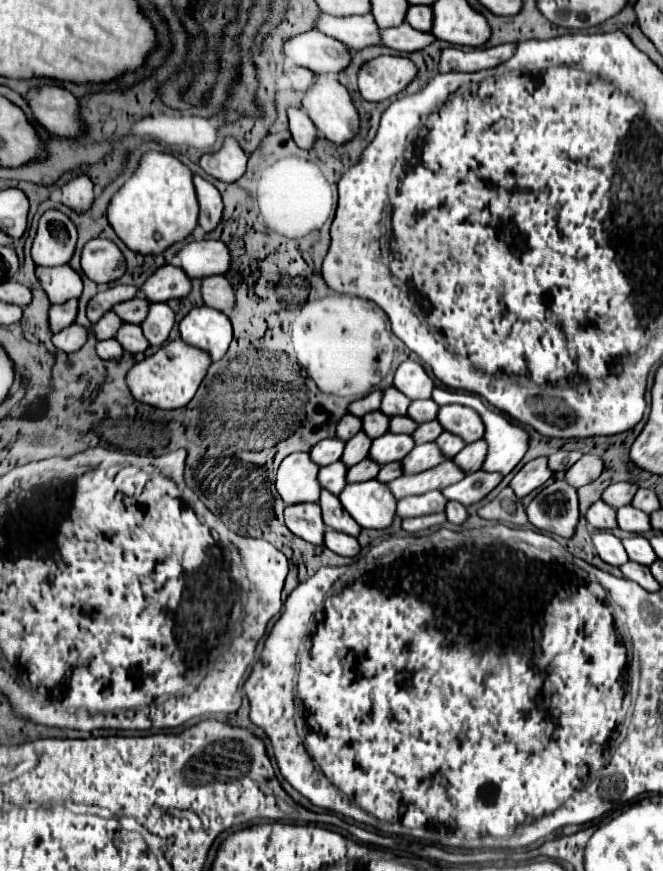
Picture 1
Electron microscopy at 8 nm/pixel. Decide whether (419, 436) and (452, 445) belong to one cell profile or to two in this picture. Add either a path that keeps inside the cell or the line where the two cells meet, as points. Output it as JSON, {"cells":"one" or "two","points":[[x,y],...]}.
{"cells":"two","points":[[434,442],[438,438],[438,435],[440,435],[440,433],[443,433],[445,430]]}

